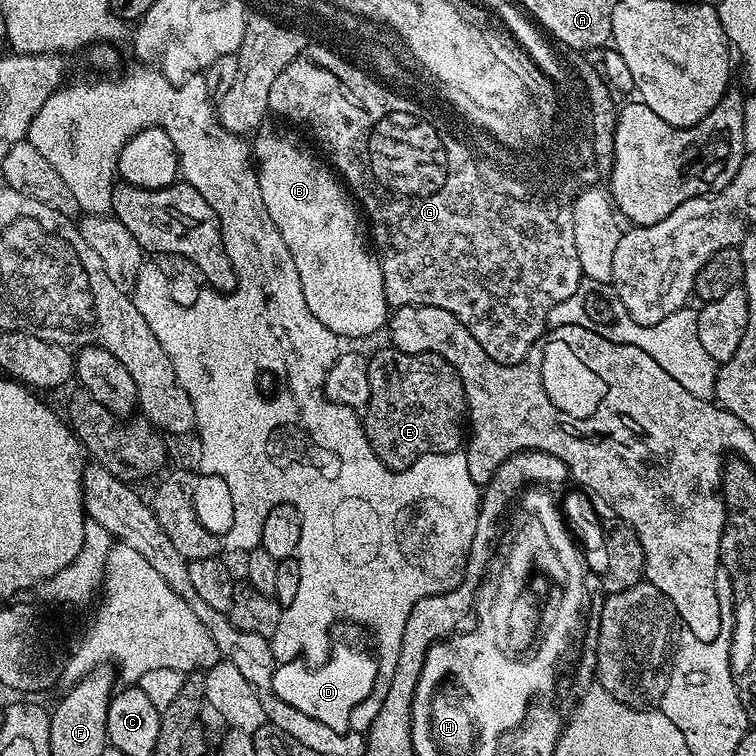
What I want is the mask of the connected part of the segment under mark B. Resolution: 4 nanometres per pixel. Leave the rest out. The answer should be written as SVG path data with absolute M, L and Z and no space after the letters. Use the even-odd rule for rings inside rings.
M263 132L255 137L256 144L254 140L254 167L258 186L262 202L266 202L266 214L274 218L274 226L278 226L282 242L286 242L294 258L294 266L298 266L298 278L306 306L318 322L346 340L364 338L379 329L381 331L387 325L390 309L386 302L380 262L366 239L366 224L357 201L350 195L339 175L315 151L307 152L276 132Z

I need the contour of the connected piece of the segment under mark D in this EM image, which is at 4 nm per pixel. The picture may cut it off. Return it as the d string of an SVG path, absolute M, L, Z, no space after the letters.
M340 648L336 656L332 656L332 664L309 666L303 659L292 660L288 664L275 665L272 681L274 694L282 698L294 710L302 710L310 718L318 718L330 730L344 732L344 720L348 720L348 712L352 712L352 704L372 688L372 660L368 656L360 656L356 648Z

